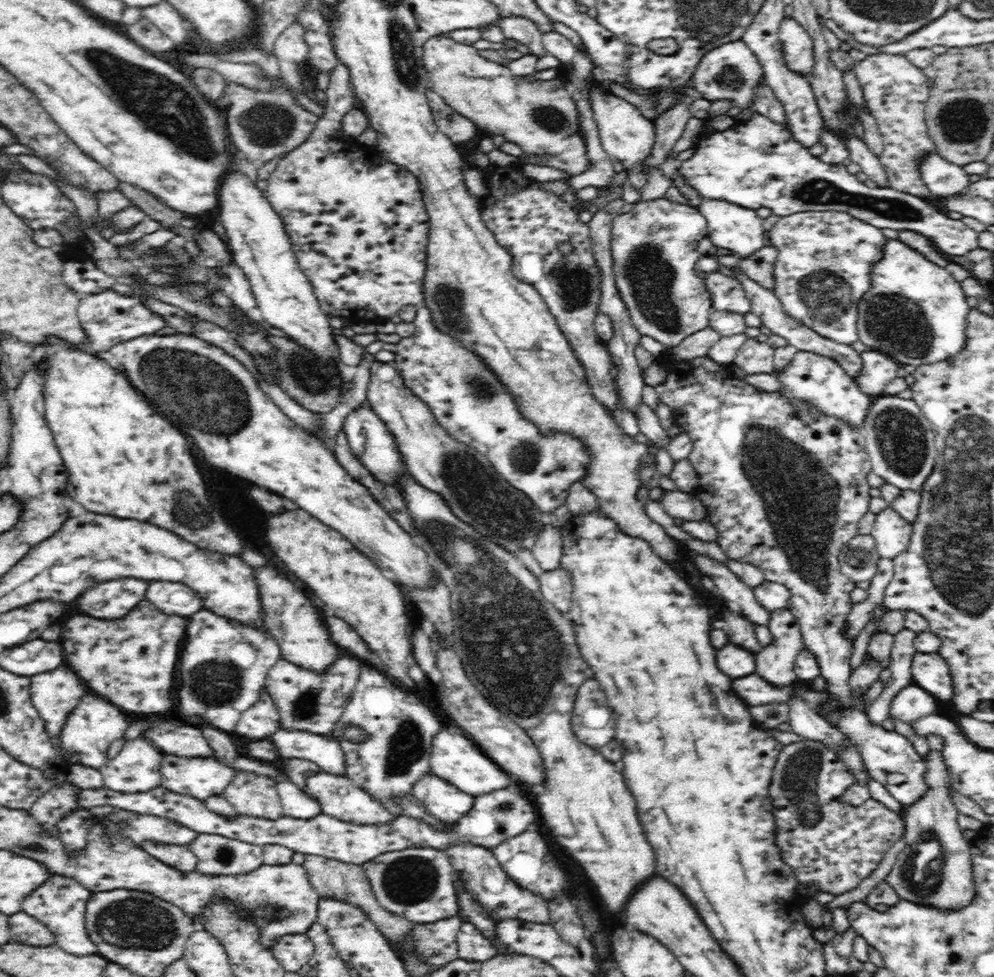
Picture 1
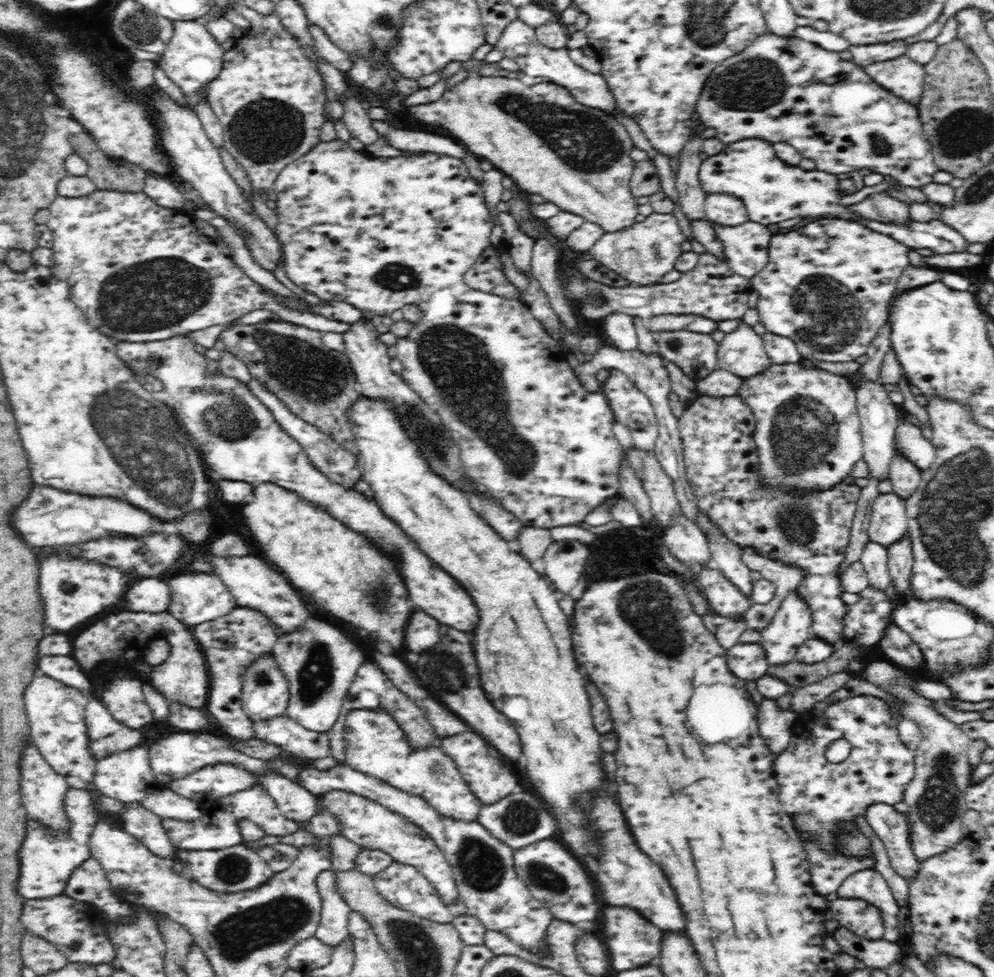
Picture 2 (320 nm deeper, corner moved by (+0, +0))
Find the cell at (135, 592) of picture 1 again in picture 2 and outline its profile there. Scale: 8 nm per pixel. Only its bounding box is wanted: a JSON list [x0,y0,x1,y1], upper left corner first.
[126,580,170,612]

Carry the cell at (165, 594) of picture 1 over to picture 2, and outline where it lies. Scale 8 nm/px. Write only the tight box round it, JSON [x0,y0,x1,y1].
[168,574,237,628]

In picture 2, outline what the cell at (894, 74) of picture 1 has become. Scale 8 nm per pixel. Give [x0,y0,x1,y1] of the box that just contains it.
[863,54,925,106]

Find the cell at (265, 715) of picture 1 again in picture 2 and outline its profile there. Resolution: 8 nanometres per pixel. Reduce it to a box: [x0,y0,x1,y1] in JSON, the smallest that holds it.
[242,653,290,720]

